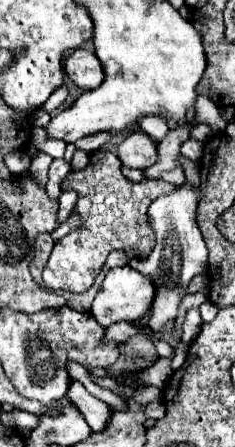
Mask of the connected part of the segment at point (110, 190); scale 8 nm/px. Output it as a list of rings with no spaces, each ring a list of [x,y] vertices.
[[[98,149],[90,153],[90,165],[86,169],[72,171],[62,183],[62,189],[78,191],[78,203],[74,211],[82,215],[84,225],[78,231],[68,233],[54,245],[42,273],[44,285],[48,289],[82,293],[92,285],[110,251],[122,249],[144,259],[154,249],[156,235],[148,223],[148,207],[154,199],[176,191],[176,185],[160,179],[132,183],[122,175],[120,167],[120,159],[114,153]]]

